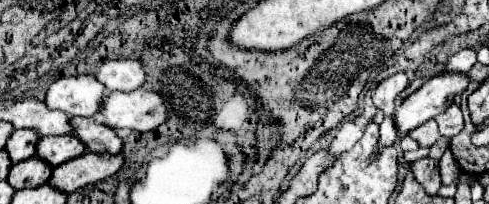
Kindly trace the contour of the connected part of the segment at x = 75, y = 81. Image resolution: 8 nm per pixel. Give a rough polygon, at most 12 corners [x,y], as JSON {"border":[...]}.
{"border":[[96,77],[56,79],[44,103],[70,117],[92,117],[104,99]]}

